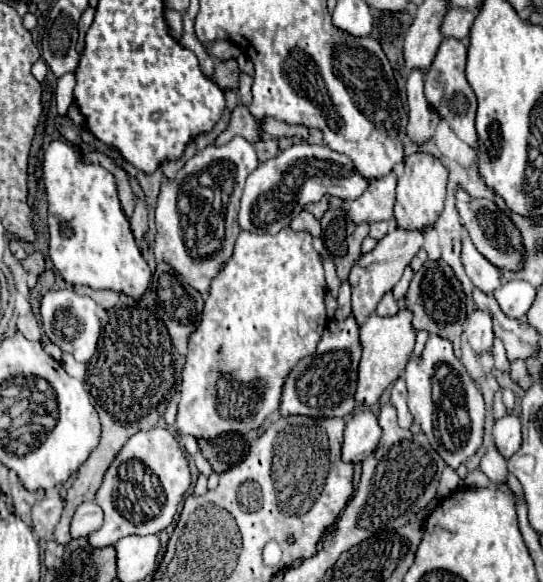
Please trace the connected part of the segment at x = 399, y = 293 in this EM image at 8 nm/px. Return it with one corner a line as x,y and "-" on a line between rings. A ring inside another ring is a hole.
407,267
405,269
405,273
403,273
403,277
401,277
401,281
393,287
393,295
395,295
395,299
403,299
405,297
405,293
407,293
407,287
409,287
409,283
411,283
411,279
413,279
413,269
411,267

